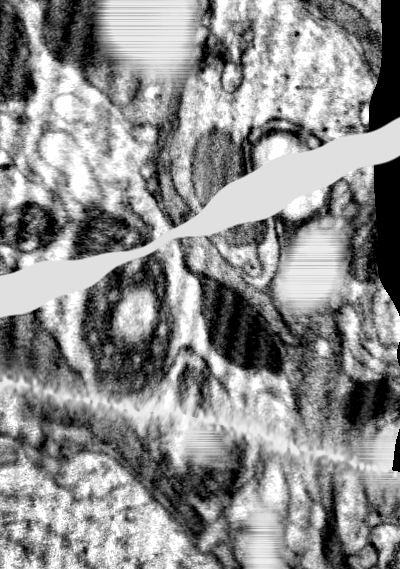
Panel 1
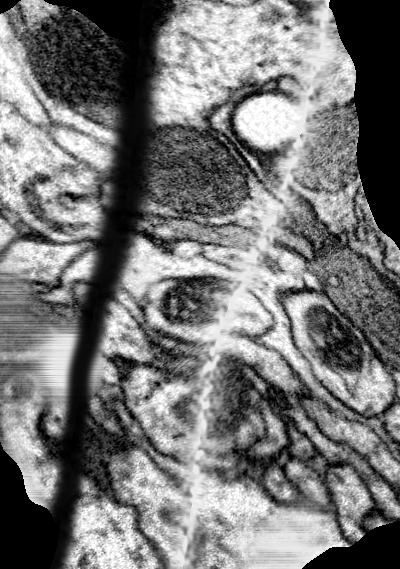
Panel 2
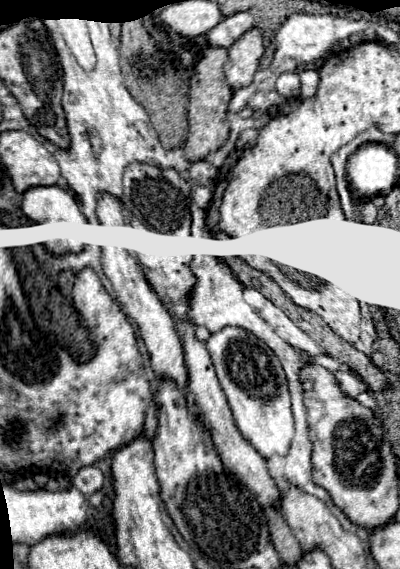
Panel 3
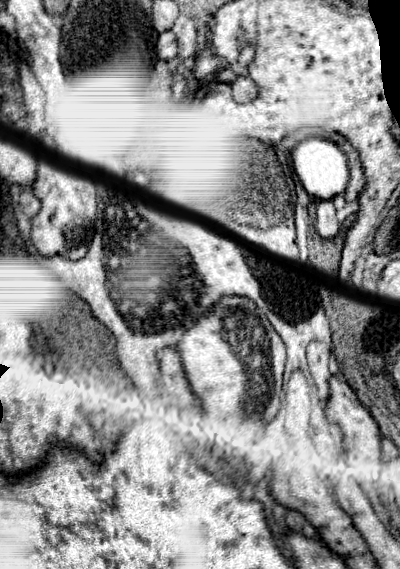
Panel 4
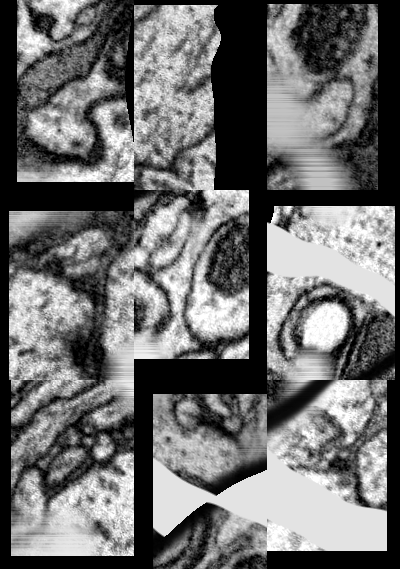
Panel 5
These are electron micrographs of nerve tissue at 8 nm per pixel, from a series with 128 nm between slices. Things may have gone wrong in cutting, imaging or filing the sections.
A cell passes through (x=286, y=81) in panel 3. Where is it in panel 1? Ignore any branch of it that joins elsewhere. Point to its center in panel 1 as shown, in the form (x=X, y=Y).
(x=232, y=77)

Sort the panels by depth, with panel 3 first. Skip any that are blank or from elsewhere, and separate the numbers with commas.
3, 2, 5, 4, 1

